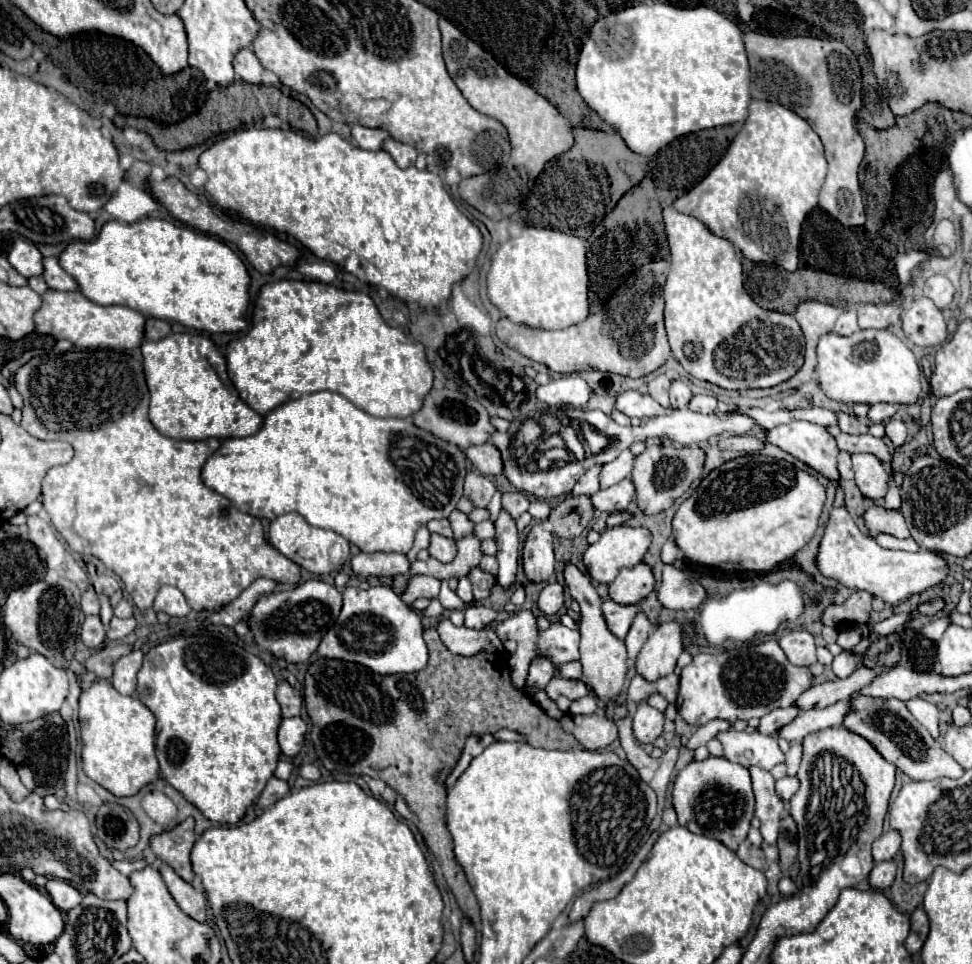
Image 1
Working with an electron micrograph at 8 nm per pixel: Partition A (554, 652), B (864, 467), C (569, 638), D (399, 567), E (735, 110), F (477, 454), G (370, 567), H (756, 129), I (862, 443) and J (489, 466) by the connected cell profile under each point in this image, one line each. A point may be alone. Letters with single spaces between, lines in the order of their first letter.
A C
B
D G
E
F J
H
I

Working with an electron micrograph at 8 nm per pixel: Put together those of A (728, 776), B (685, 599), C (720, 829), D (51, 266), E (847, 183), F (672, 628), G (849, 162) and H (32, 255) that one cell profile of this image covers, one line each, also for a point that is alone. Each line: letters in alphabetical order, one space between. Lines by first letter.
A C
B
D
E G
F
H

